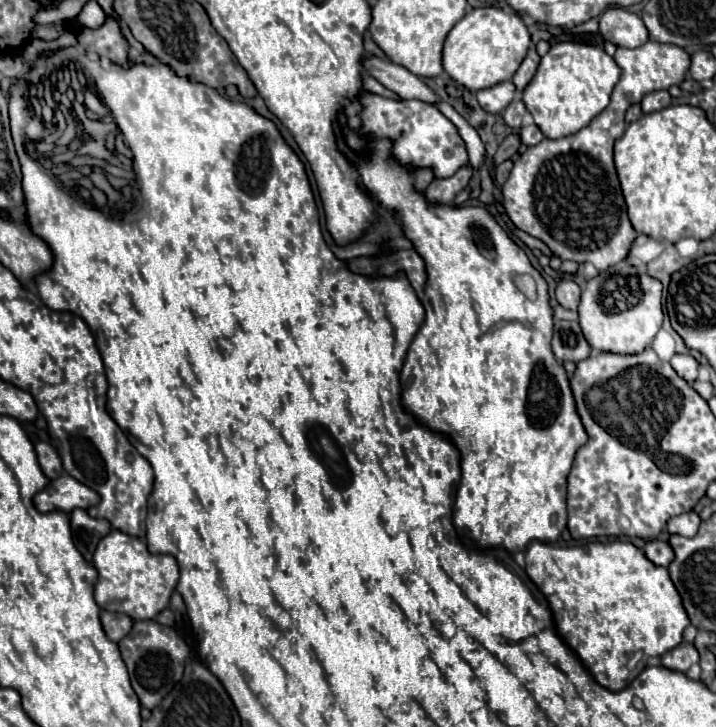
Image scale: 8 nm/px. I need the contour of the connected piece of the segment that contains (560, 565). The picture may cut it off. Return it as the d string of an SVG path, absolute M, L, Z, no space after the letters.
M532 541L526 549L526 573L548 599L562 639L574 649L594 679L610 691L620 691L632 683L646 667L648 657L664 655L668 649L680 645L682 633L690 625L668 569L654 565L644 551L630 541L594 541L588 551L582 547L554 547Z

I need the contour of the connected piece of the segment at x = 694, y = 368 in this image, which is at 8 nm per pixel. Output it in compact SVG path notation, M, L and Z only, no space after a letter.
M674 355L670 365L676 369L676 373L686 379L690 385L696 381L698 377L698 361L692 355Z

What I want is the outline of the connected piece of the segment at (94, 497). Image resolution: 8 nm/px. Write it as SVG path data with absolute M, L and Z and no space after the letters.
M62 475L48 483L48 487L34 497L34 505L38 511L64 511L72 513L74 509L90 509L98 505L100 497L86 485L74 481L70 475Z

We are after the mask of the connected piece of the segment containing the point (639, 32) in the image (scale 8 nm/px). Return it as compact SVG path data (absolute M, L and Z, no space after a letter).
M620 7L602 13L600 33L606 41L612 41L618 47L640 47L650 39L644 21L636 13Z

